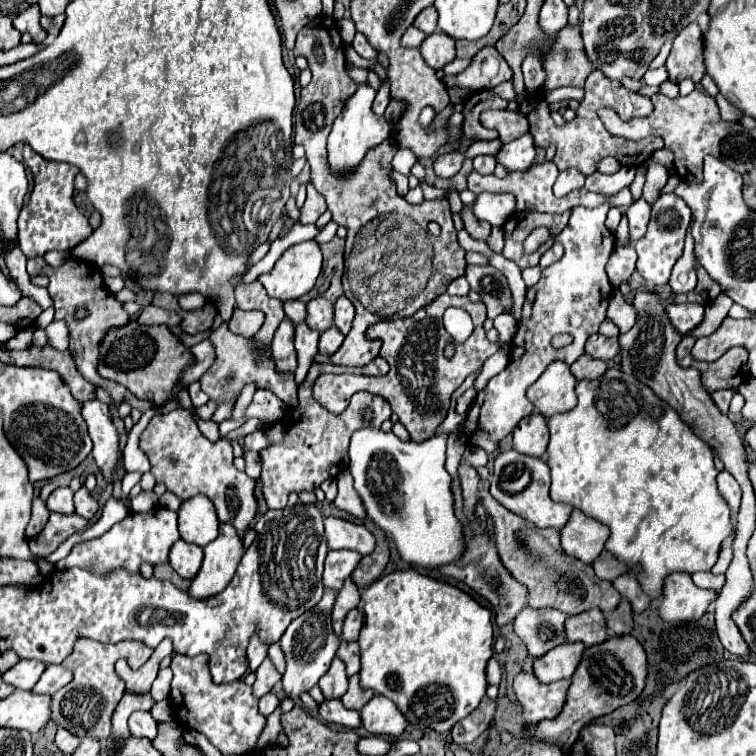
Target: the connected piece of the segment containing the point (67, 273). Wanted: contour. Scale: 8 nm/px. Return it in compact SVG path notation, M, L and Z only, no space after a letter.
M33 257L27 261L27 273L31 277L35 275L47 275L49 277L49 295L55 301L55 319L63 319L67 321L69 329L71 329L71 345L69 349L73 349L75 353L75 363L79 373L91 381L97 387L103 387L111 393L111 397L115 399L115 403L119 405L123 401L125 395L125 387L113 381L105 381L103 377L99 377L97 373L97 363L99 363L99 343L101 339L105 339L105 335L109 333L109 329L113 327L123 327L129 321L129 313L123 309L123 303L115 299L115 295L105 287L103 283L103 275L101 269L95 267L93 263L69 257L63 265L59 267L49 267L45 263L43 257Z

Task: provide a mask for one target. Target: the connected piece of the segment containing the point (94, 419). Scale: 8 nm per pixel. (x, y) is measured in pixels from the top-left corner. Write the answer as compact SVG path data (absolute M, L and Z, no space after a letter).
M101 401L83 403L83 419L87 421L89 435L93 439L93 457L103 477L113 483L123 453L119 449L119 433L111 421L109 407Z

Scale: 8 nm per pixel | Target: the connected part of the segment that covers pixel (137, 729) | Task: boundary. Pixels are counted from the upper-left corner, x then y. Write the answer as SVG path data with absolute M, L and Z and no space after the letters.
M135 711L129 717L129 731L133 737L145 737L153 741L157 735L157 721L151 717L149 711Z

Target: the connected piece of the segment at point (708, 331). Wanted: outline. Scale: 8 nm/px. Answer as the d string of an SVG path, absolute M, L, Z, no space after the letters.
M721 293L713 305L707 305L707 311L705 311L705 319L701 323L701 327L693 329L691 335L695 337L707 337L717 330L722 321L727 317L728 312L734 301L725 293Z

